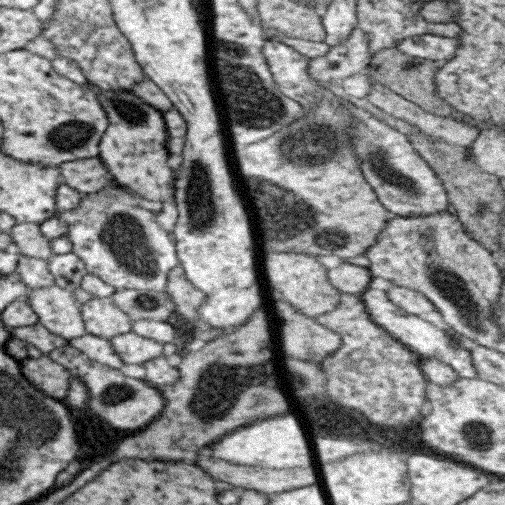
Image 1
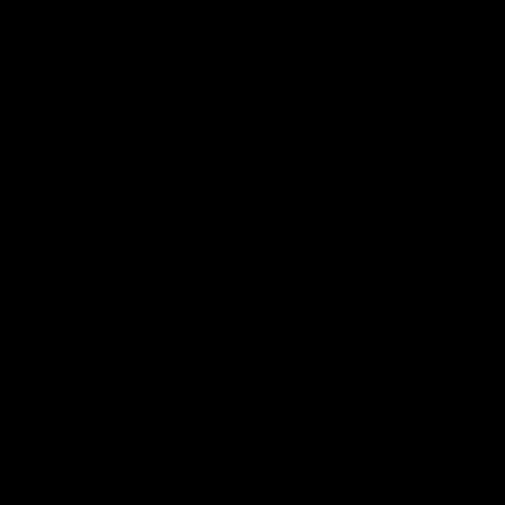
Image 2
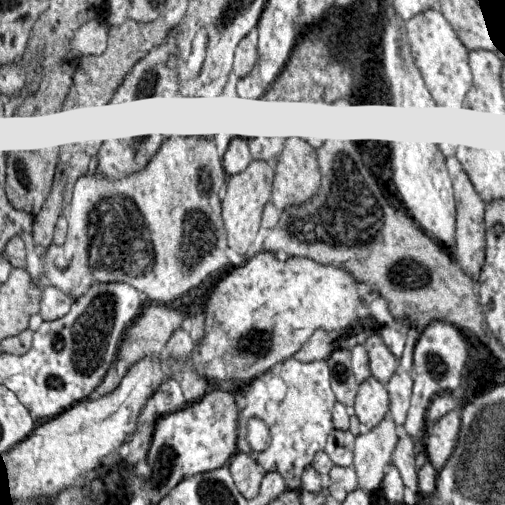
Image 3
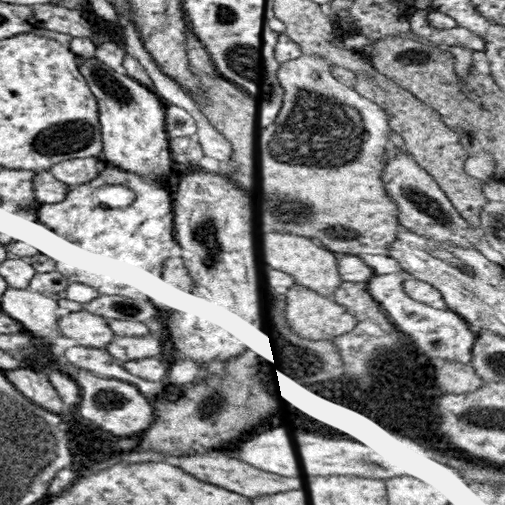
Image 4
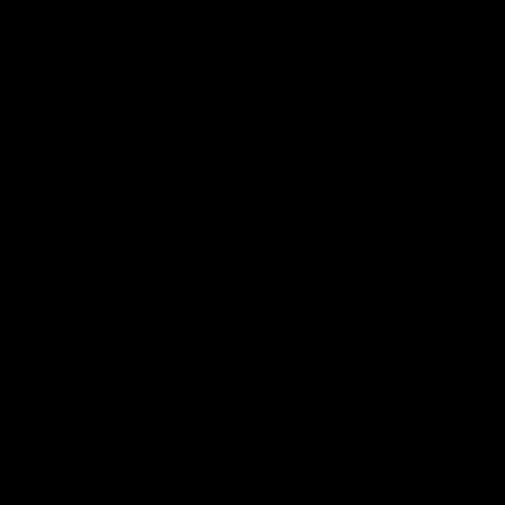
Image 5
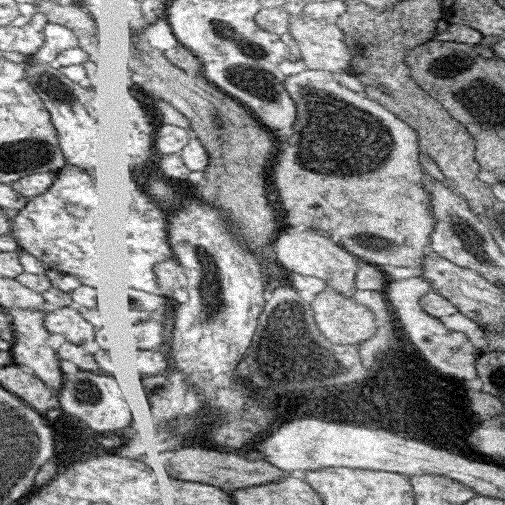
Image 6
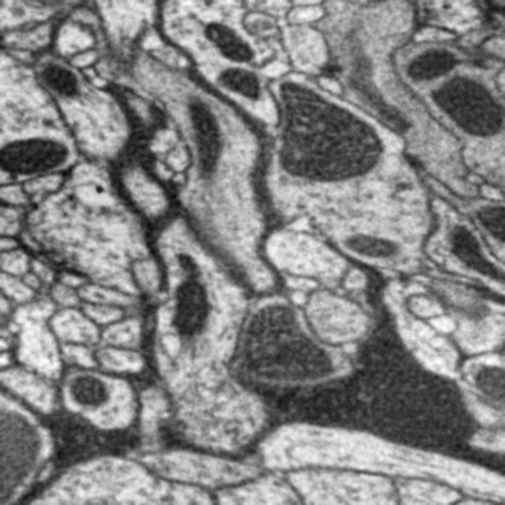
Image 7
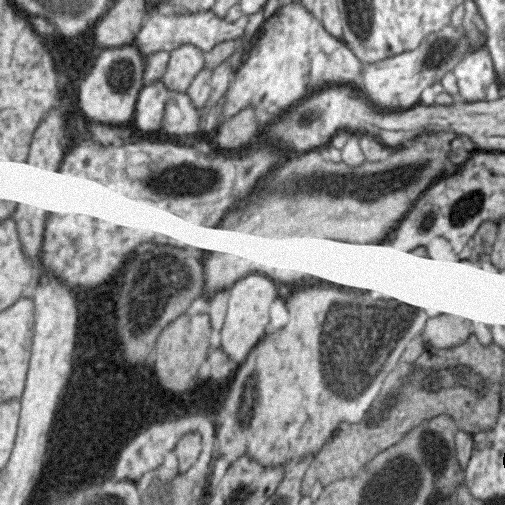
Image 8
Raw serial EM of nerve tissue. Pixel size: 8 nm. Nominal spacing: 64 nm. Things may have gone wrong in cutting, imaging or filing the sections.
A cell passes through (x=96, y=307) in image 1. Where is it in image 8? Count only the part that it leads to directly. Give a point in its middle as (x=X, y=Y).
(x=185, y=62)

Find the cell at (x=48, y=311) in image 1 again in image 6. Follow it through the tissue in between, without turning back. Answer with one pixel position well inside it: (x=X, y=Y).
(x=12, y=295)

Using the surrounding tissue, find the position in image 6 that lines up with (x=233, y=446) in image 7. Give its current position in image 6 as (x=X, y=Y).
(x=244, y=445)

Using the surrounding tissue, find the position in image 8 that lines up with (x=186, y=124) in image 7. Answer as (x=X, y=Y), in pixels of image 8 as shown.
(x=388, y=167)

